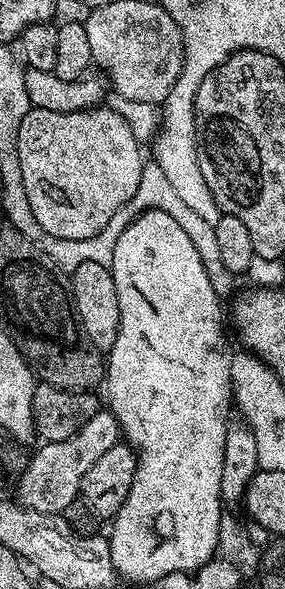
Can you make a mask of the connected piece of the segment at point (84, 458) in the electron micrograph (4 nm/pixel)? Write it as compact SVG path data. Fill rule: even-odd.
M100 409L96 415L89 417L73 437L65 441L43 443L40 451L30 456L27 468L17 488L18 502L29 509L37 509L37 513L62 515L63 510L75 499L80 498L81 481L85 481L85 473L101 457L113 449L113 445L121 442L119 422L109 409Z

